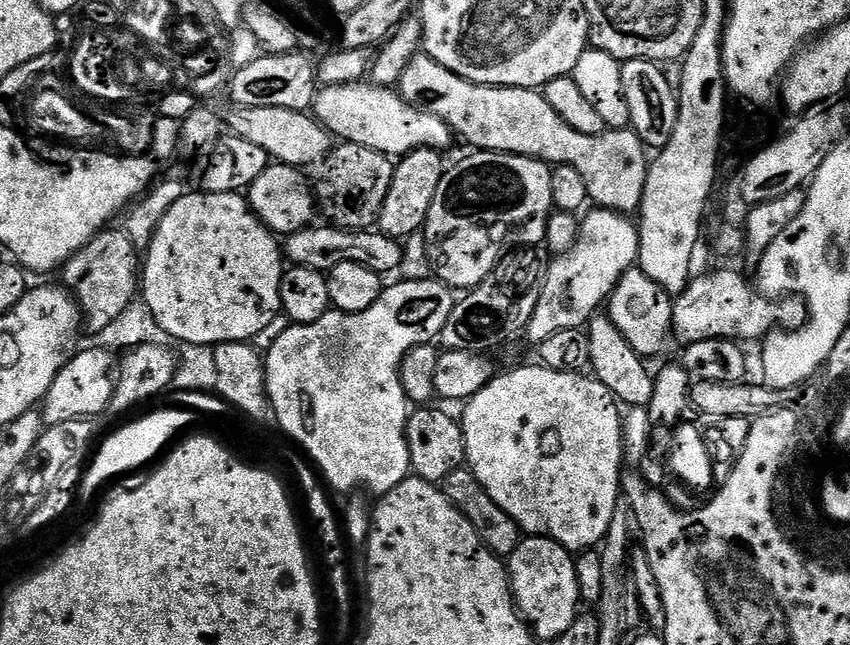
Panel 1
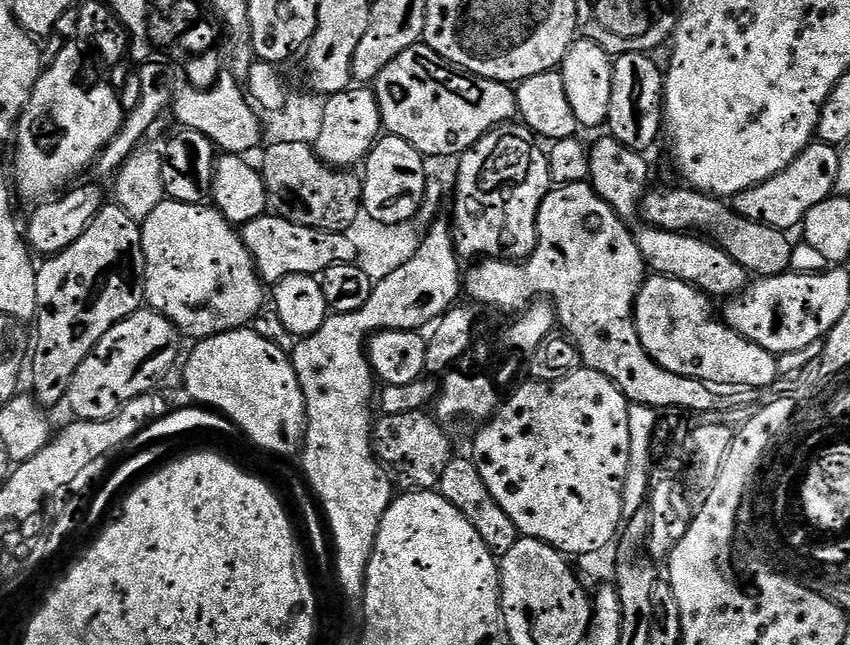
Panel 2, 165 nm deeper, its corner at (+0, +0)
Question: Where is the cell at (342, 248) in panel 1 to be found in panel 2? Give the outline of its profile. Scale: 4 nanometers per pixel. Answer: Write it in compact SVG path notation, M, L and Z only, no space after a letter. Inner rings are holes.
M265 214L254 218L248 224L243 225L239 233L248 247L252 261L256 263L256 273L268 286L275 286L282 278L294 274L316 276L335 264L357 263L354 245L347 234L323 232L306 226L298 226L275 214Z

